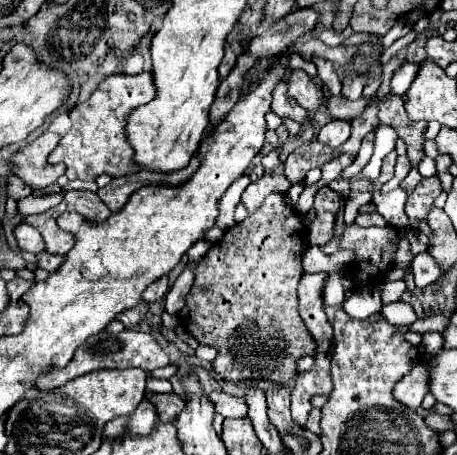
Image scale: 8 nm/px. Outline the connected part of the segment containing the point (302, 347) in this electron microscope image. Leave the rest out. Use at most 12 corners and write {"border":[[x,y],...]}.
{"border":[[270,194],[198,260],[178,322],[230,382],[286,382],[308,228]]}

